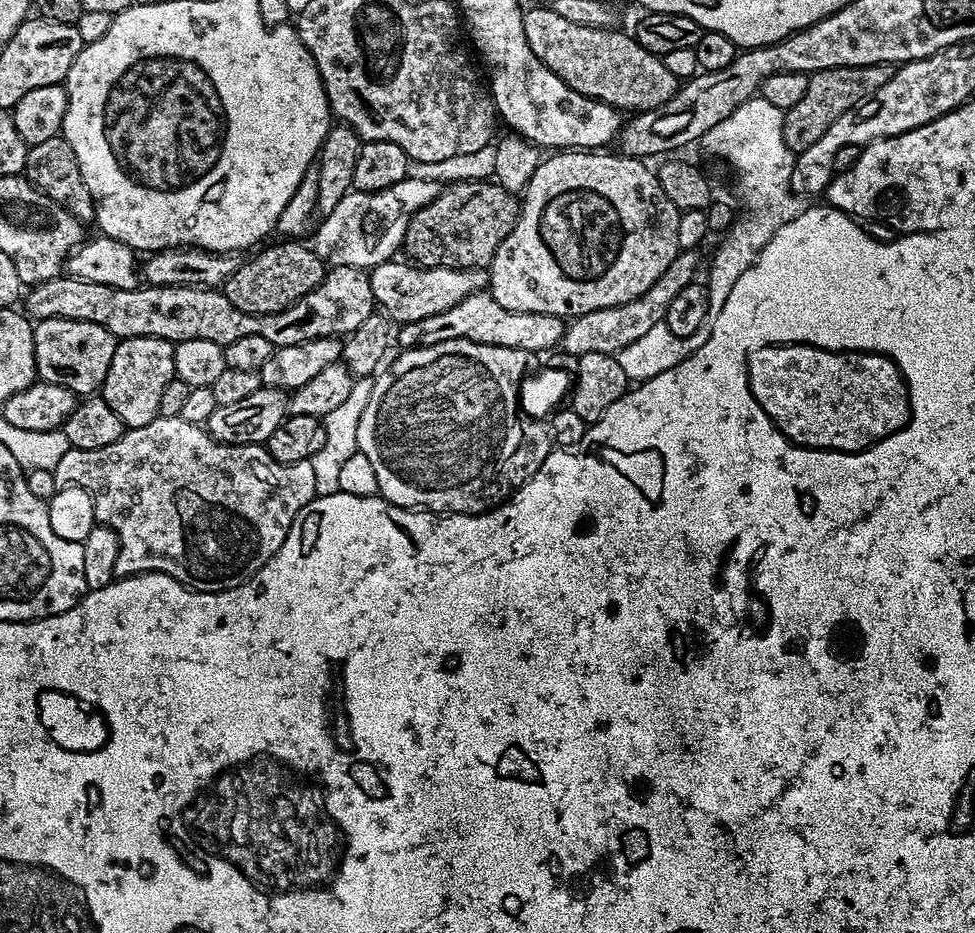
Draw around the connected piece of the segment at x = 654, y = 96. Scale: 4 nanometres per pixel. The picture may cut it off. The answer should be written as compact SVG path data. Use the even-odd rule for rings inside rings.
M551 6L529 7L524 14L524 25L526 42L530 42L530 50L538 54L538 62L554 70L554 74L558 74L566 86L578 90L578 94L600 100L621 113L654 110L676 92L676 76L666 70L661 57L643 48L635 35L616 32L615 27L578 26L562 18L562 14L555 12Z

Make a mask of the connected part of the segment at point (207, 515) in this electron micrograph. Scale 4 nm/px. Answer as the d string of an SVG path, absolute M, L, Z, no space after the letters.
M156 416L154 422L146 422L146 426L138 426L125 430L118 442L110 442L110 446L102 446L98 450L78 450L73 448L62 457L58 466L52 469L57 489L66 487L81 487L93 499L96 524L104 525L117 535L120 543L118 558L114 564L113 577L140 576L144 572L161 572L178 582L182 582L194 592L221 592L230 590L242 582L253 579L274 554L286 542L286 534L294 522L294 518L302 509L315 500L314 466L311 460L283 464L268 453L262 444L219 444L208 433L207 427L186 422L181 416Z

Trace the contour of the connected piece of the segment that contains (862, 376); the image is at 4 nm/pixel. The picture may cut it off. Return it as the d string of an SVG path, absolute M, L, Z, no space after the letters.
M768 344L765 348L753 348L748 354L748 385L762 410L766 410L768 417L778 426L778 430L794 444L801 444L803 448L820 448L823 452L861 452L863 448L870 448L879 440L885 440L890 434L902 430L912 415L912 403L908 401L908 383L900 373L900 367L888 356L879 352L857 352L855 350L839 350L831 352L828 348L816 348L810 344Z

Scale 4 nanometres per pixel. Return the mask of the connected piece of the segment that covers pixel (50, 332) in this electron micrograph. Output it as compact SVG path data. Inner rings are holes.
M46 318L35 321L34 358L39 379L66 386L77 398L87 398L104 387L106 370L114 358L117 337L94 322L78 322L74 318Z

